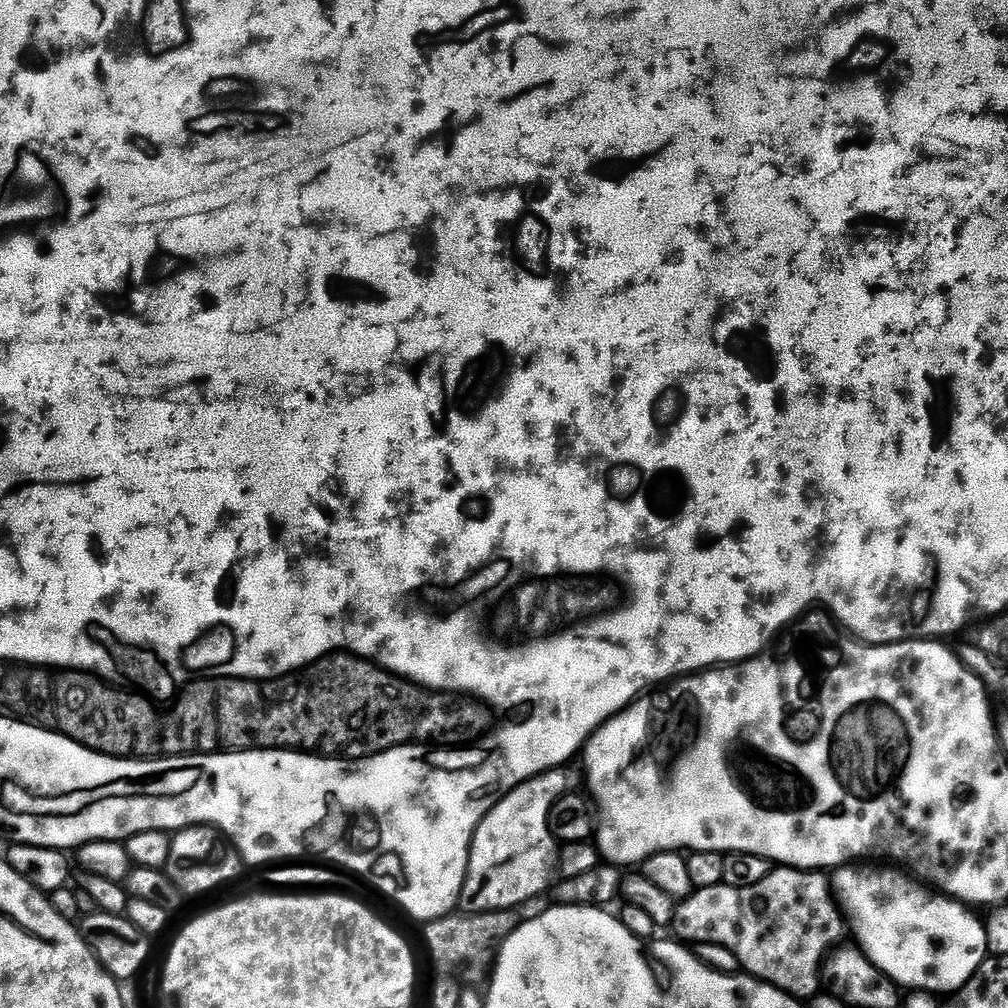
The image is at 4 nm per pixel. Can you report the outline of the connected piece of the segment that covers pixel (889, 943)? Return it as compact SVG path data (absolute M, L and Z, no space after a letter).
M841 866L834 872L835 889L839 899L846 906L848 904L849 915L852 914L858 924L864 938L865 955L901 989L933 994L959 992L990 955L987 927L972 913L975 911L969 910L959 900L929 890L903 871L892 871L896 872L863 872L860 866Z

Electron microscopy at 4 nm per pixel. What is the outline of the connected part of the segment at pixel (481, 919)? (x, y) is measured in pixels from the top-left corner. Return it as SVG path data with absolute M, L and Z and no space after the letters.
M515 911L478 912L456 916L449 914L441 920L430 920L423 925L422 935L428 943L428 952L432 955L434 968L457 971L456 976L464 986L479 985L480 979L491 973L497 955L494 954L496 939L505 939L516 929L518 919Z

